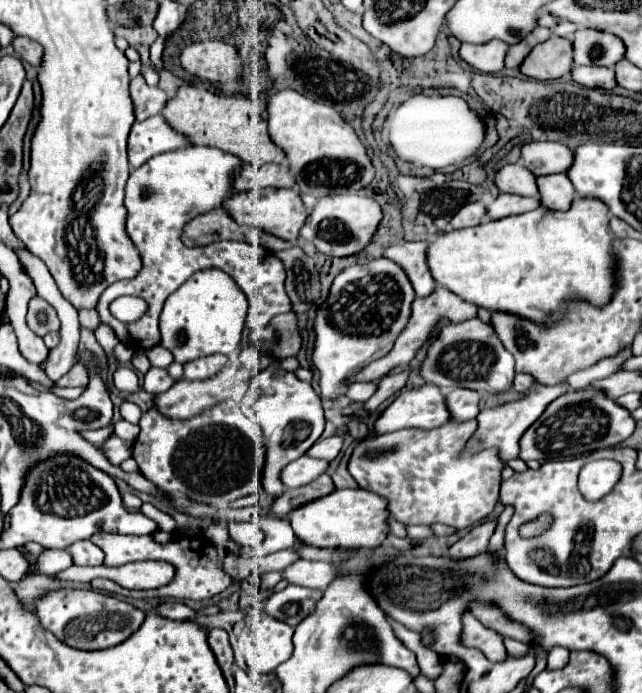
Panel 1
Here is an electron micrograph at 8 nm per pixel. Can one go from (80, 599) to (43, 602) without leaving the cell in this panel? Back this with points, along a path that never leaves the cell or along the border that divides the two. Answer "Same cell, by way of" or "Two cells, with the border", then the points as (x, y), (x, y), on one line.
Same cell, by way of (66, 613), (59, 610)

